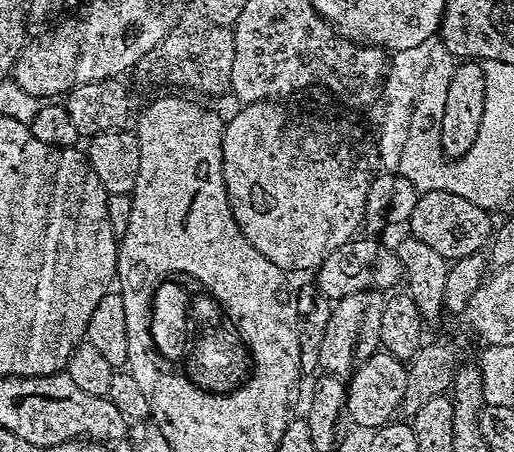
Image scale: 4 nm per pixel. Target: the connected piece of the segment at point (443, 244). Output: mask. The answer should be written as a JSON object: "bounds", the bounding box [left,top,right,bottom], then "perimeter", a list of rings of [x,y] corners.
{"bounds":[410,190,493,262],"perimeter":[[[445,190],[425,192],[418,199],[411,208],[410,235],[437,250],[437,254],[444,256],[448,262],[464,260],[469,254],[483,252],[488,247],[493,236],[492,213],[488,209],[477,206],[469,198],[461,198],[461,194]]]}

